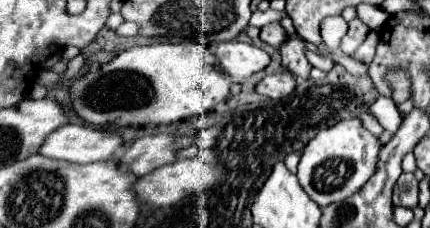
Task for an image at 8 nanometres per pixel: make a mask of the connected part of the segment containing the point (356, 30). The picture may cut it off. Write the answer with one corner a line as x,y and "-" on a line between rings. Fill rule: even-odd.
352,21
350,23
350,31
344,35
342,45
340,45
342,53
352,55
358,49
358,45
366,39
366,35
368,35
368,27
364,27
362,21

